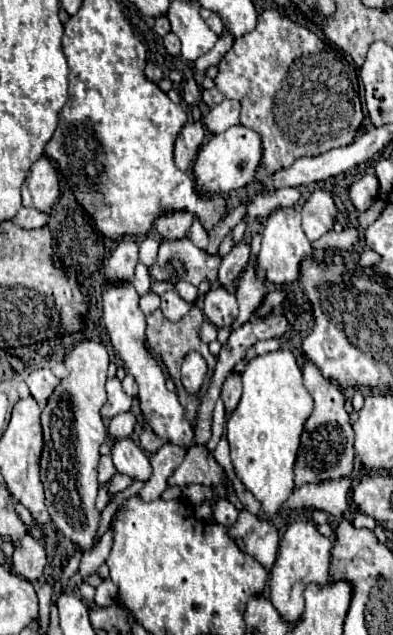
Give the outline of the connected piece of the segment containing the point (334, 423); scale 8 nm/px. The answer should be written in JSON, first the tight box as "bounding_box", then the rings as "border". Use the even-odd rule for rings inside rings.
{"bounding_box":[296,359,354,487],"border":[[[308,359],[304,361],[302,377],[304,377],[304,387],[314,397],[314,411],[306,421],[300,455],[296,459],[296,487],[304,483],[322,483],[328,479],[346,477],[352,471],[352,461],[354,461],[354,431],[350,427],[350,419],[344,409],[342,389],[324,379],[320,369]]]}

